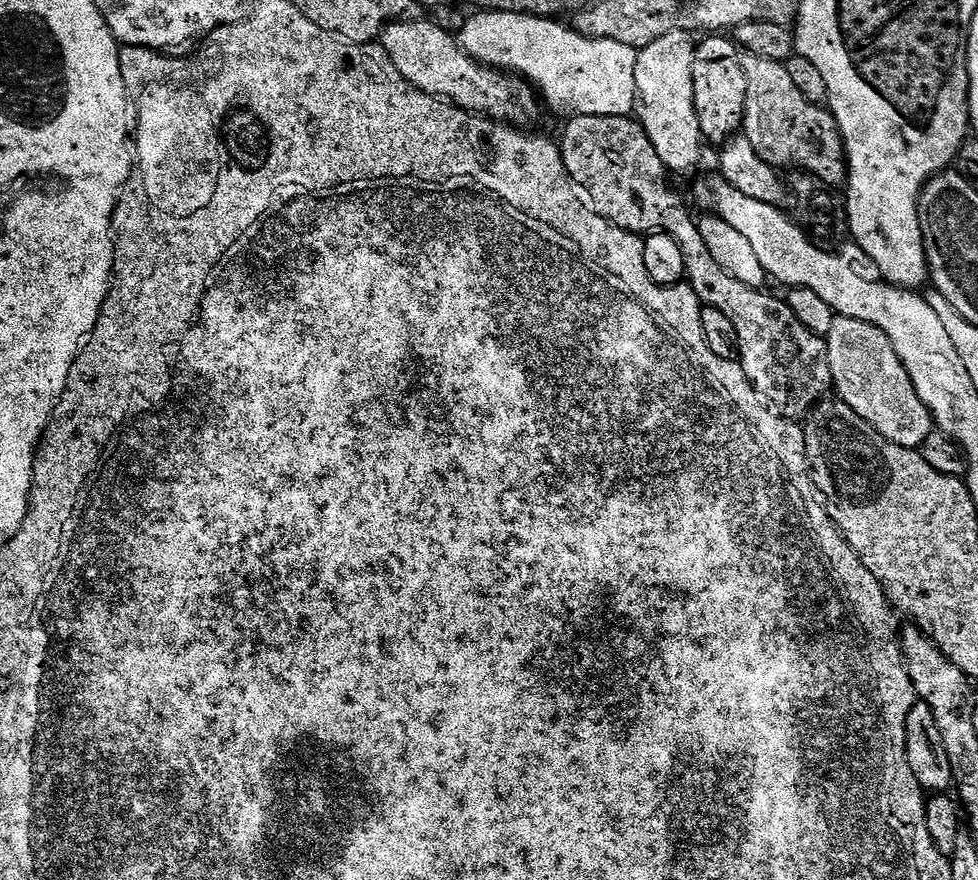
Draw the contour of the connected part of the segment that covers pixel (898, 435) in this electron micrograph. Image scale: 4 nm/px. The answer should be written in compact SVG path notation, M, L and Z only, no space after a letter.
M837 316L834 326L830 326L830 334L826 339L835 395L844 400L846 406L850 406L854 414L858 414L858 418L870 422L870 426L874 426L874 430L878 430L878 434L891 444L919 449L920 444L926 442L926 438L934 430L932 415L922 402L922 398L918 398L914 390L914 382L910 374L906 374L906 366L902 366L898 354L894 354L894 346L887 334L866 322L858 322L858 318Z

